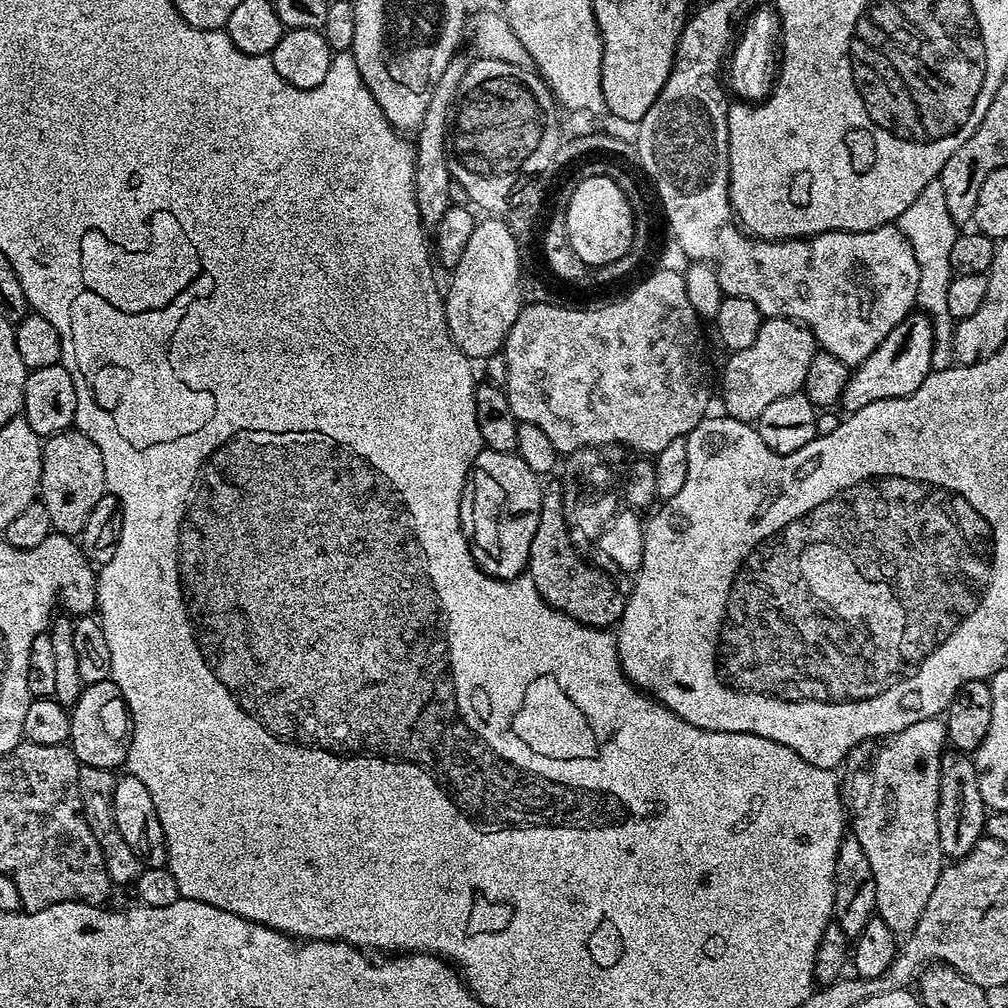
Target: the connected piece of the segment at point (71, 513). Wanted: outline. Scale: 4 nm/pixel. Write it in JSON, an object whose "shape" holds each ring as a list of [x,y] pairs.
{"shape":[[[79,430],[59,432],[43,441],[42,478],[39,499],[50,513],[50,522],[59,535],[79,537],[94,506],[106,495],[106,474],[98,446]]]}

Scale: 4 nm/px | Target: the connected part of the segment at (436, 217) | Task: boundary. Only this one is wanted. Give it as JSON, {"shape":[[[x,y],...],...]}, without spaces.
{"shape":[[[457,54],[450,58],[446,70],[442,70],[442,78],[438,78],[438,86],[434,86],[434,94],[430,94],[430,106],[426,106],[426,114],[420,127],[414,132],[416,165],[414,166],[414,190],[418,202],[418,214],[425,229],[434,230],[438,222],[442,222],[442,214],[452,207],[449,185],[452,171],[448,165],[448,130],[450,117],[454,111],[456,95],[462,86],[462,78],[466,78],[469,57]]]}

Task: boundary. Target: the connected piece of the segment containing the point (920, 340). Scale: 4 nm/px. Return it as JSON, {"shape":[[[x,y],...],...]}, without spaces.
{"shape":[[[919,310],[910,312],[907,318],[890,330],[890,334],[879,343],[878,349],[849,373],[841,400],[843,409],[845,407],[845,411],[854,413],[874,401],[906,397],[918,390],[933,369],[935,340],[931,317]]]}

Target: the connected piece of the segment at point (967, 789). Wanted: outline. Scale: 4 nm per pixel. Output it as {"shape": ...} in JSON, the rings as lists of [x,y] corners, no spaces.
{"shape":[[[945,751],[938,778],[938,842],[949,861],[961,860],[981,840],[986,832],[986,809],[982,790],[978,790],[978,770],[975,759],[967,752]]]}

